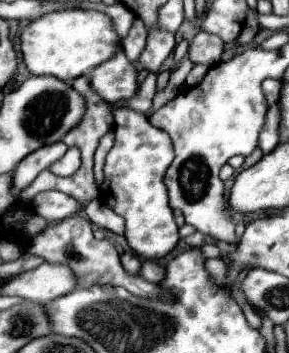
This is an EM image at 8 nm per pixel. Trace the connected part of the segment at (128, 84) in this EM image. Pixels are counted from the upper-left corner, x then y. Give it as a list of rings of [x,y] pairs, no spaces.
[[[119,48],[113,58],[93,68],[91,84],[107,102],[131,100],[139,92],[137,70],[127,60],[123,48]]]

